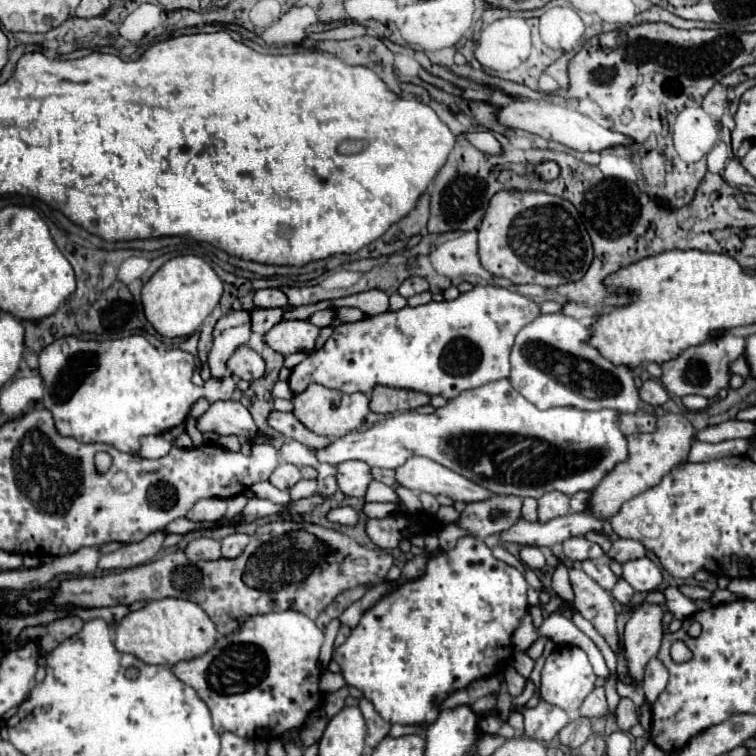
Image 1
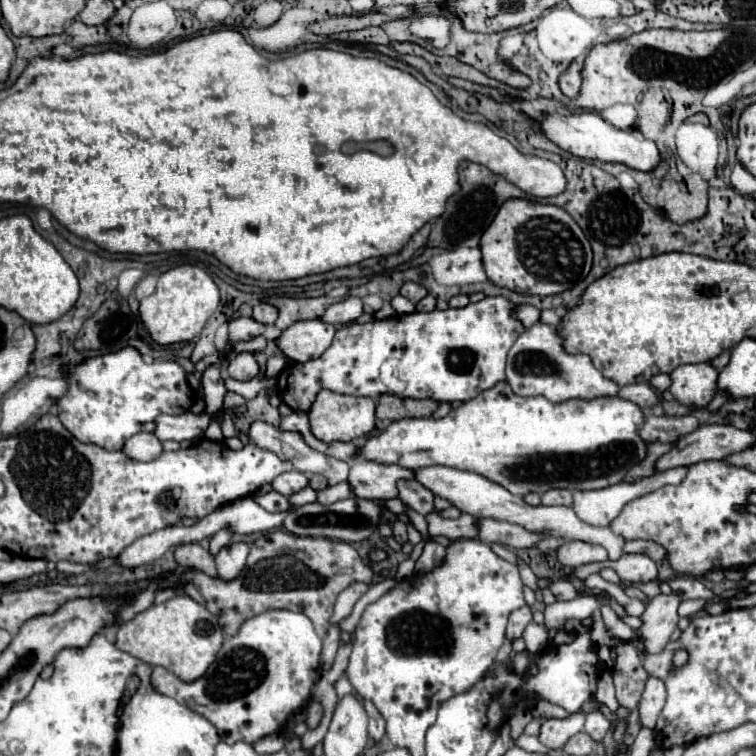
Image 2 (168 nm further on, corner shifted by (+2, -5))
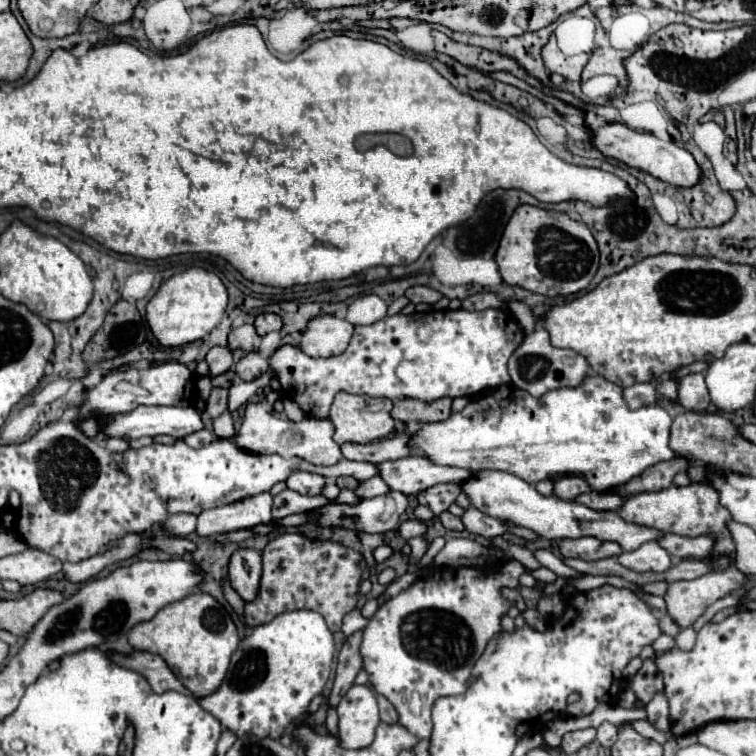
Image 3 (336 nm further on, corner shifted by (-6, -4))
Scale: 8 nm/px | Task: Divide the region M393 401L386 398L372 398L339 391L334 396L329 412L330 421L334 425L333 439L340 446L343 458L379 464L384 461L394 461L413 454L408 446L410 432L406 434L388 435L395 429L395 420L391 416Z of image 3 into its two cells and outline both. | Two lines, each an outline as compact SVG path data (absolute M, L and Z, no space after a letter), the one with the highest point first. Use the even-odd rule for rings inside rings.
M339 391L334 396L329 412L330 421L334 425L333 439L338 445L343 443L366 444L378 439L387 438L395 429L395 420L391 416L393 401L386 398L372 398L367 395L358 395Z
M409 432L402 435L395 435L394 437L387 436L387 438L378 439L366 444L346 442L340 446L340 449L343 458L358 460L358 462L379 464L384 461L394 461L413 454L412 448L408 446L410 436Z

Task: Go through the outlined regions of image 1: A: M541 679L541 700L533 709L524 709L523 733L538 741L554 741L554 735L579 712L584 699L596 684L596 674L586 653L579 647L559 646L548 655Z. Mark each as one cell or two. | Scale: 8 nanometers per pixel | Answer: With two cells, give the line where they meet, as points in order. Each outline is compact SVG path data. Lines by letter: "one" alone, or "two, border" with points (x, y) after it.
A: two, border (541, 700), (550, 702), (572, 713)

